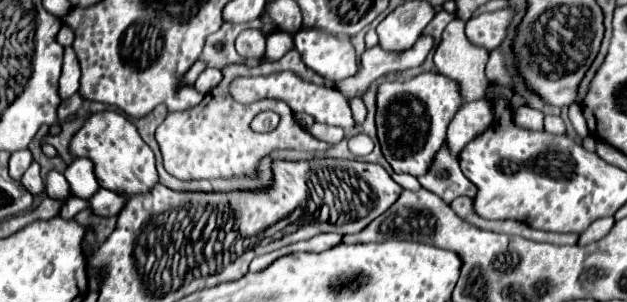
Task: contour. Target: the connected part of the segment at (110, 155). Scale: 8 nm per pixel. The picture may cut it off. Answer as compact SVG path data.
M116 112L94 114L92 120L88 120L74 134L70 142L70 154L74 158L90 158L96 166L100 166L100 186L126 198L134 194L146 194L160 182L152 150L144 144L144 140L140 140L136 126L126 116L120 116Z

